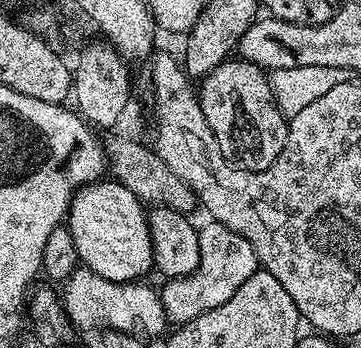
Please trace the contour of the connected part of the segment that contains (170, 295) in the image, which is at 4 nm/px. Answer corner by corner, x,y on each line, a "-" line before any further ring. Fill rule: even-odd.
206,221
198,227
200,241
200,265
191,275
179,279
167,279
160,287
162,304
167,320
171,324
181,325
192,321
192,317
200,317
200,313
208,313
208,309
216,309
216,305
224,305
252,273
259,270
260,264
252,245
240,237
240,233
232,233
224,225
213,221

